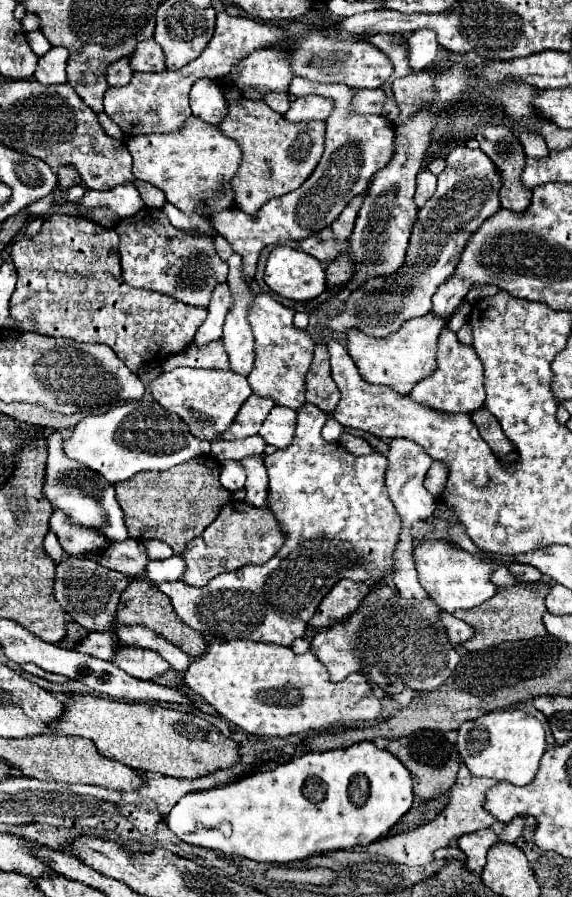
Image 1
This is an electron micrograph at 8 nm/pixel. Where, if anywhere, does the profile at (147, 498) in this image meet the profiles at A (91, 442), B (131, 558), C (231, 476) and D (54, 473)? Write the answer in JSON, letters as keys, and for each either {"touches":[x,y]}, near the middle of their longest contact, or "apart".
{"A":{"touches":[161,470]},"B":{"touches":[135,538]},"C":{"touches":[220,481]},"D":{"touches":[121,510]}}

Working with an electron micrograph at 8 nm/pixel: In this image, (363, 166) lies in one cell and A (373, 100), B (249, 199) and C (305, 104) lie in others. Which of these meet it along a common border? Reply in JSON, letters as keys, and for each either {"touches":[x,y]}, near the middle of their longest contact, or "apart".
{"A":{"touches":[360,114]},"B":{"touches":[294,189]},"C":{"touches":[322,96]}}

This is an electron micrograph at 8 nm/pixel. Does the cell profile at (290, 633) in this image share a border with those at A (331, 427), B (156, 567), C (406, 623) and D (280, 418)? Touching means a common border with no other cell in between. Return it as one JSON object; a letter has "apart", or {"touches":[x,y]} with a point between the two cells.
{"A":{"touches":[321,434]},"B":{"touches":[167,581]},"C":{"touches":[380,581]},"D":{"touches":[293,431]}}

